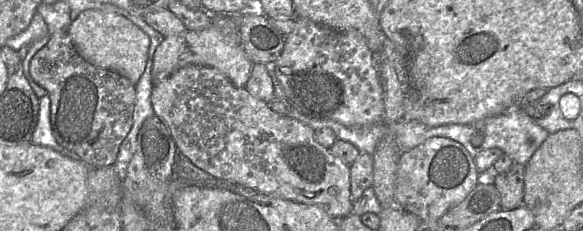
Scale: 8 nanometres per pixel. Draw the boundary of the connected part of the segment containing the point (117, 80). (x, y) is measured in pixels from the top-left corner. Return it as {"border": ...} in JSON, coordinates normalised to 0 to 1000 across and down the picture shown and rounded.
{"border":[[[117,130],[86,147],[84,173],[55,251],[51,320],[86,424],[87,550],[96,610],[130,662],[154,727],[194,719],[201,701],[204,636],[228,532],[232,372],[204,316],[161,286],[130,221]]]}

